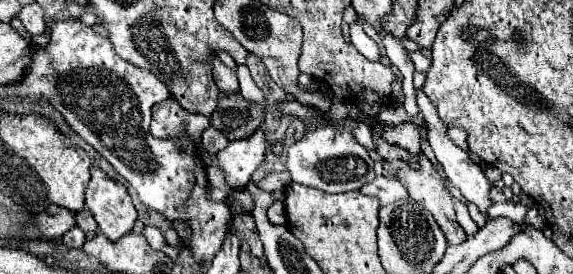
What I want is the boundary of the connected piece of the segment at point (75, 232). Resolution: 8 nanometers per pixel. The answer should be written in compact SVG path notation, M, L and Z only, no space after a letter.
M74 226L70 232L66 232L66 236L62 236L62 242L72 248L82 248L82 244L86 242L86 236L78 226Z

